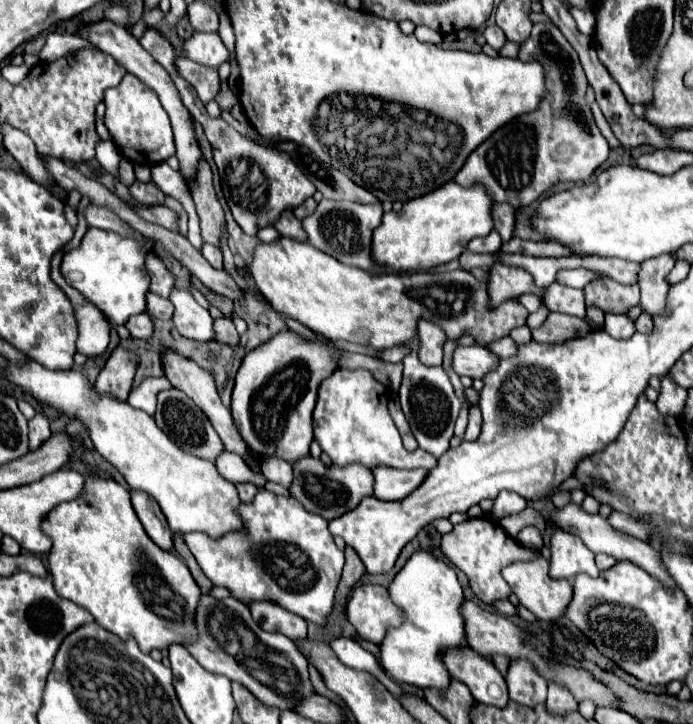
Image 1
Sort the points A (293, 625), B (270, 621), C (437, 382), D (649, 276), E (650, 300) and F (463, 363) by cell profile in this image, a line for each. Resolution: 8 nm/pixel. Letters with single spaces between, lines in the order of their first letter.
A B
C
D E
F

